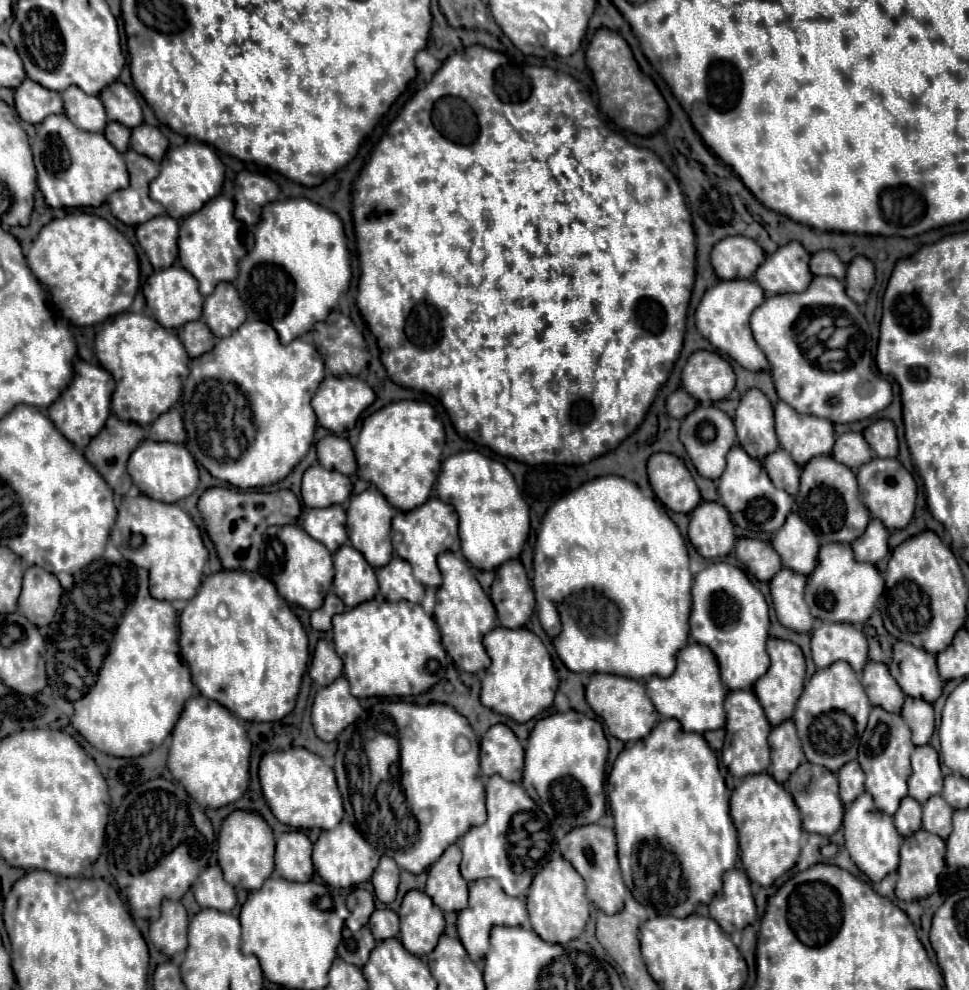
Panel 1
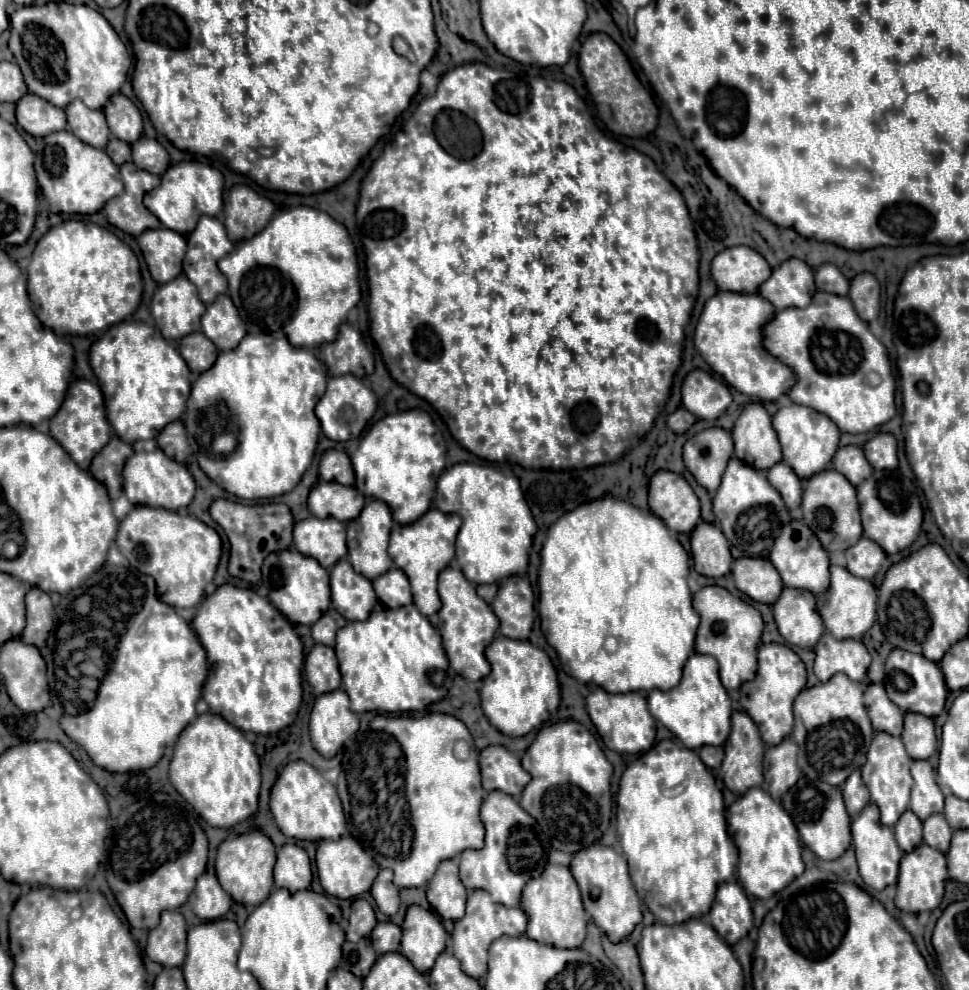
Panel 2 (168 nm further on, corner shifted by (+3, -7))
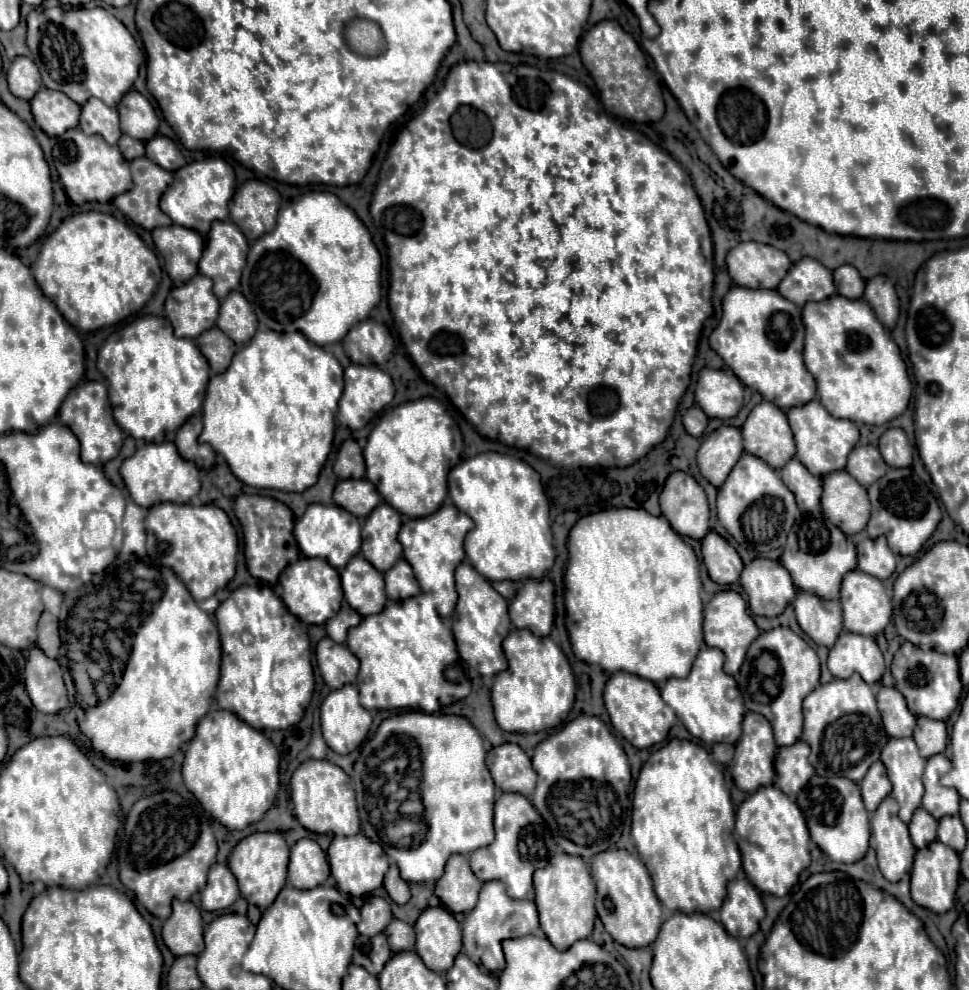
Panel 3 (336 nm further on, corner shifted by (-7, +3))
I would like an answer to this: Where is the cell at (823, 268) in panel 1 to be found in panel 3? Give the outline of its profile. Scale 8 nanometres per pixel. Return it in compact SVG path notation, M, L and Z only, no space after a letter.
M844 264L832 272L836 292L846 298L862 298L864 294L864 280L858 274L858 270L850 264Z

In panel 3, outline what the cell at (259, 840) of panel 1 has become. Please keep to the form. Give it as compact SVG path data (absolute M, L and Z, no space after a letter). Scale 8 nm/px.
M254 832L254 834L242 838L234 846L234 850L230 852L230 858L228 858L228 866L238 880L242 896L250 904L256 904L262 910L272 904L272 900L280 892L280 888L286 884L288 856L290 856L290 850L280 832Z

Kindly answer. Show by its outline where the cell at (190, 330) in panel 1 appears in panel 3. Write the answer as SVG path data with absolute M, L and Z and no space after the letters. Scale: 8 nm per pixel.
M210 328L208 332L202 332L196 338L196 344L200 348L200 352L204 352L210 368L214 368L214 374L220 374L228 368L234 352L236 352L236 344L224 334L220 332L220 328Z

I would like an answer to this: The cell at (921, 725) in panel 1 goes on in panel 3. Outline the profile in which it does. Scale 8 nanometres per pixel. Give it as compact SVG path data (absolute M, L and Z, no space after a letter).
M920 716L914 730L914 740L924 758L940 754L944 752L946 742L948 742L946 724L942 720L928 720L926 716Z

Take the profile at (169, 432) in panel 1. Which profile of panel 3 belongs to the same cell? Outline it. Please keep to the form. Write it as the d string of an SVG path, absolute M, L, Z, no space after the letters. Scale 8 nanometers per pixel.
M194 414L188 418L188 424L176 432L176 448L184 460L194 462L200 470L210 470L214 464L214 450L208 444L198 442L198 436L202 432L202 416Z

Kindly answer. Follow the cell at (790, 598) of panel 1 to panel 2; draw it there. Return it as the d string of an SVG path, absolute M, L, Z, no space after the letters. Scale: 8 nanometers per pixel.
M784 588L778 602L772 606L778 632L784 640L800 648L814 648L824 634L822 618L816 610L814 594L806 590Z

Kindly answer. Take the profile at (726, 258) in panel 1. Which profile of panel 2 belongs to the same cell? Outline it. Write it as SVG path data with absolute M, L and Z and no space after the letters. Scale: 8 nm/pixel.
M746 246L724 250L712 260L712 276L718 290L726 292L758 292L760 284L770 278L768 262Z

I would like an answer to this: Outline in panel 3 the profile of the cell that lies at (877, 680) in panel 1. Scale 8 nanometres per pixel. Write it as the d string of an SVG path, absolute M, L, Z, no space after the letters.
M882 686L878 690L878 710L882 714L884 730L888 736L894 738L912 736L916 726L916 716L912 716L908 706L904 704L904 696L900 696L896 688Z

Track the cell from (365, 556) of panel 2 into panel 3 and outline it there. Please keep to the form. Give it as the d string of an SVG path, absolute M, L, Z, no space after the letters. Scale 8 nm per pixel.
M378 504L370 516L364 520L362 532L362 556L380 572L392 568L392 564L402 556L402 548L396 540L402 516L390 504Z

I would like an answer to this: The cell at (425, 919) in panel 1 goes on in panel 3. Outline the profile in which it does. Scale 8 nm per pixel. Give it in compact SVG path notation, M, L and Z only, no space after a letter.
M426 908L416 920L416 954L442 974L452 964L462 946L462 932L456 918L444 908Z

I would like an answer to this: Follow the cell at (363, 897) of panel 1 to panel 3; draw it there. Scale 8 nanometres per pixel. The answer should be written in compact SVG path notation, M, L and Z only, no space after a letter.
M370 896L362 906L362 922L358 924L358 932L364 936L376 936L384 932L390 920L392 920L390 904L380 896Z

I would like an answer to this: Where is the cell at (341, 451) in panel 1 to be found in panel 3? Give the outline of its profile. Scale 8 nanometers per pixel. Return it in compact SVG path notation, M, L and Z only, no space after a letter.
M346 440L336 456L334 474L338 478L364 478L364 458L362 450L354 440Z

